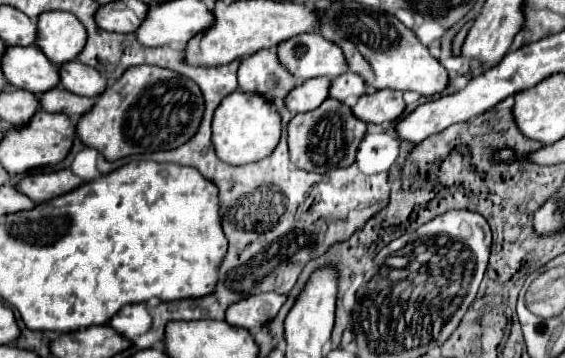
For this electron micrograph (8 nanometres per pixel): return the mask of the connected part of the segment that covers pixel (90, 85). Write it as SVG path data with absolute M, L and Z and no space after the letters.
M76 59L58 67L58 73L60 73L60 85L70 93L96 97L106 89L106 81L100 77L100 73L94 67L82 65Z

